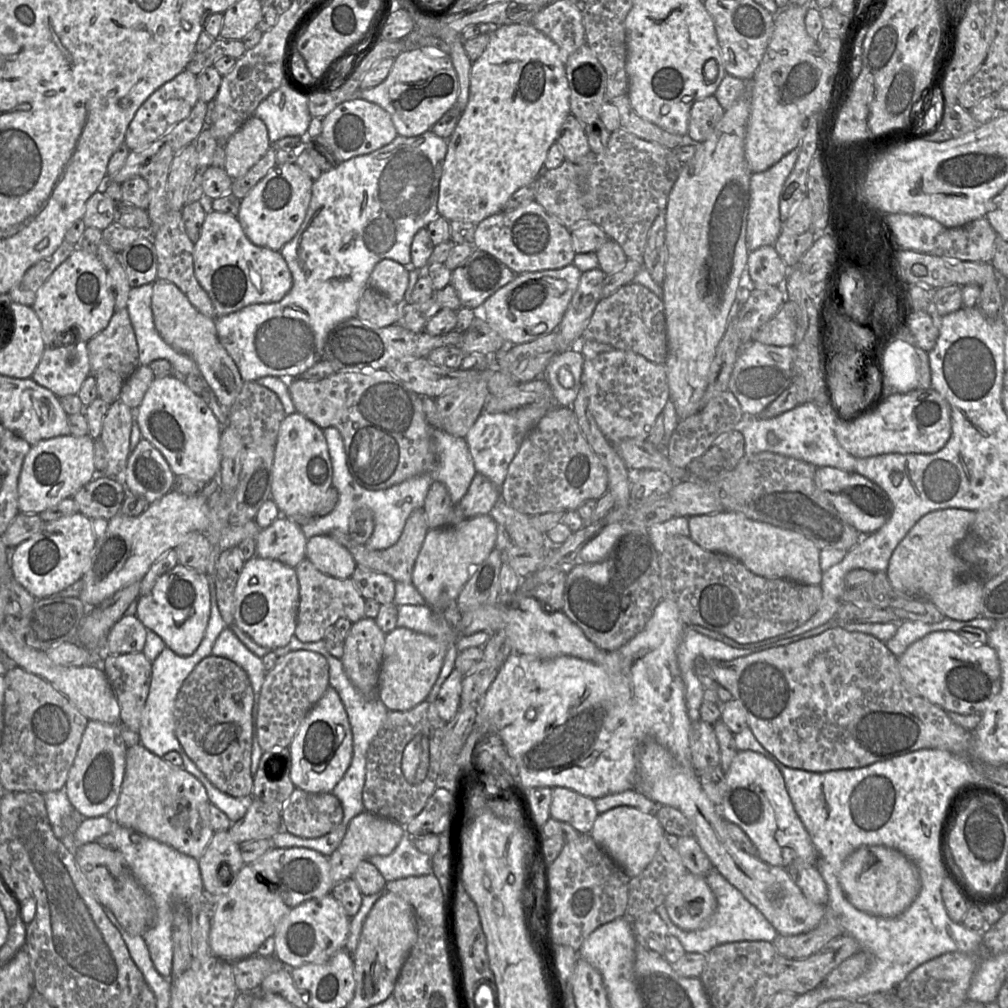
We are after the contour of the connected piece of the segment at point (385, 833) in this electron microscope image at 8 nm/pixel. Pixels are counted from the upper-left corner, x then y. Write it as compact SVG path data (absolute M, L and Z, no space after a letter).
M365 810L352 818L341 844L328 857L333 883L336 884L351 878L361 861L376 855L387 856L391 854L405 832L403 825Z

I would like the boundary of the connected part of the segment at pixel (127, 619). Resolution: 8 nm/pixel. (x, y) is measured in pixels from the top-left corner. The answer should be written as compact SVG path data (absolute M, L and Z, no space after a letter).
M124 615L109 631L105 642L105 653L120 655L142 652L147 631L137 616Z

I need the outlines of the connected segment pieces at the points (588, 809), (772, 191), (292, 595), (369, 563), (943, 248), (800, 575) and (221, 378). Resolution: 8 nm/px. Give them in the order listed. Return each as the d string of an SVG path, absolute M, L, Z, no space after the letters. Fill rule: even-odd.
M566 787L552 788L550 816L588 834L599 815L594 800Z
M800 144L769 169L752 173L750 178L750 202L747 217L746 243L749 252L765 245L775 244L782 231L779 198L782 187L791 173L800 152Z
M257 555L245 561L234 593L234 623L249 635L255 643L270 650L286 646L295 633L298 605L299 583L295 568L278 560L260 558ZM252 577L257 578L257 583L253 586L250 584Z
M423 508L414 510L408 517L399 540L391 547L384 550L368 550L365 545L358 544L349 533L332 530L329 535L343 545L352 555L357 566L370 569L390 576L395 582L412 583L412 573L424 539L429 531Z
M982 217L960 227L945 228L936 236L929 253L961 261L991 263L996 237L987 218Z
M727 510L690 516L688 528L689 537L702 549L732 556L758 576L788 579L806 585L821 583L821 550L800 533L752 520L742 513Z
M161 279L155 280L152 286L151 310L155 327L163 340L194 360L219 404L225 409L230 408L244 381L235 362L218 339L215 319L207 318L196 310L175 284Z

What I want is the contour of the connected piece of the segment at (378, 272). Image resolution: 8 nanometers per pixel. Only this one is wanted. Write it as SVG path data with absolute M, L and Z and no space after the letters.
M383 259L376 264L369 277L369 286L385 294L394 303L405 303L409 271L402 264Z

